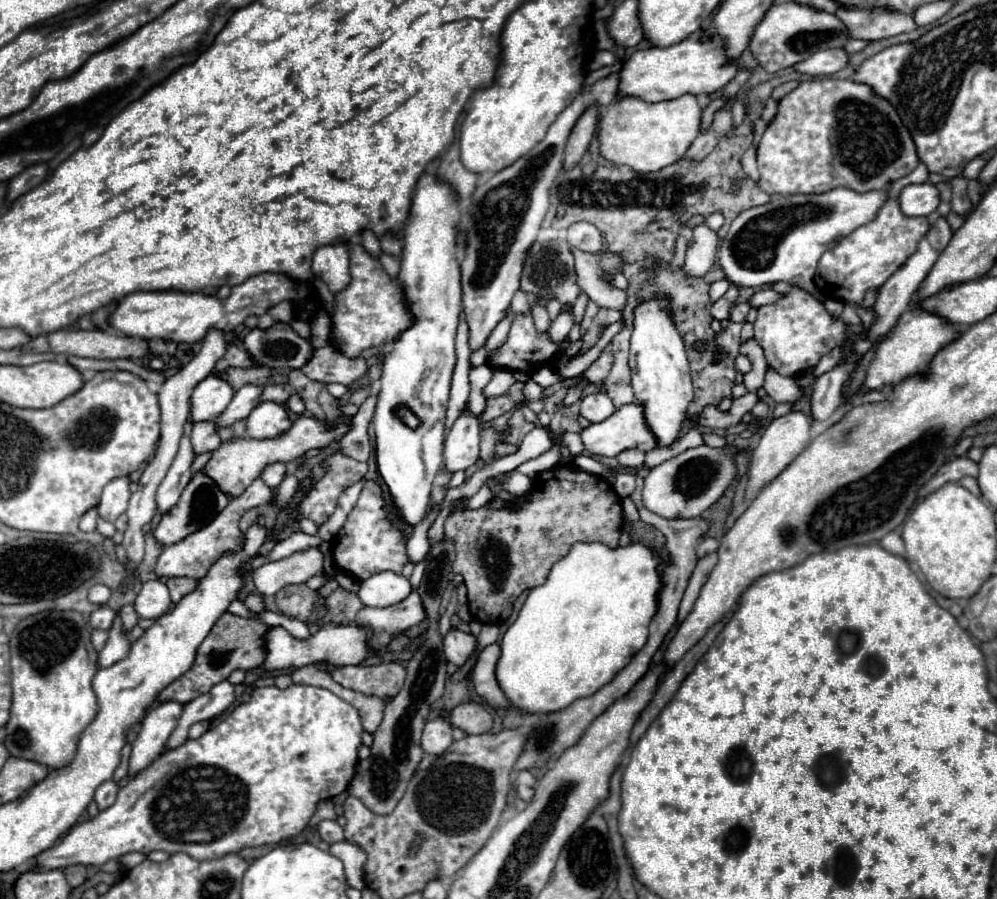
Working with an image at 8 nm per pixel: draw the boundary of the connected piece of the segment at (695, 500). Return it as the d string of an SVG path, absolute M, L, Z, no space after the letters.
M706 444L698 446L698 448L690 448L666 462L662 462L660 466L652 468L644 480L644 506L662 516L662 518L694 518L694 516L700 516L706 508L710 508L722 494L724 490L734 482L738 470L736 470L736 458L738 450L730 444L722 446L722 448L710 448Z

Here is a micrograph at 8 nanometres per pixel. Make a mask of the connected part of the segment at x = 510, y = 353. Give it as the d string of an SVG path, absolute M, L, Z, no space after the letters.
M530 312L528 314L518 314L512 320L508 338L504 340L504 344L500 348L492 350L492 354L488 358L488 364L494 366L494 368L510 370L510 372L526 372L526 374L532 374L542 364L548 364L554 358L558 358L560 352L564 352L568 346L570 346L570 338L564 338L562 342L552 342L550 336L548 336L548 332L538 332L536 326L534 326L534 320L532 320L532 314Z

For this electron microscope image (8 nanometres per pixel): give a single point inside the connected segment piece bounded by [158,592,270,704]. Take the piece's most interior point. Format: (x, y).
(234, 643)

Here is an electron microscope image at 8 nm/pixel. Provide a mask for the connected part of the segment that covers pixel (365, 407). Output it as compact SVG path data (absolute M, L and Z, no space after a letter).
M370 394L360 406L358 412L352 416L352 428L340 440L340 450L360 462L366 462L370 456L370 440L368 440L368 424L374 416L376 394Z

